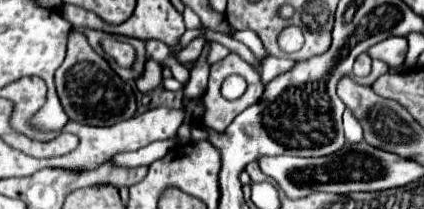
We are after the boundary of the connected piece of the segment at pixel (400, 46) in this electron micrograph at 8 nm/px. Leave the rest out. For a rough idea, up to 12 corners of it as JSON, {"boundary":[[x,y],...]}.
{"boundary":[[391,37],[367,51],[389,67],[405,63],[407,39]]}

